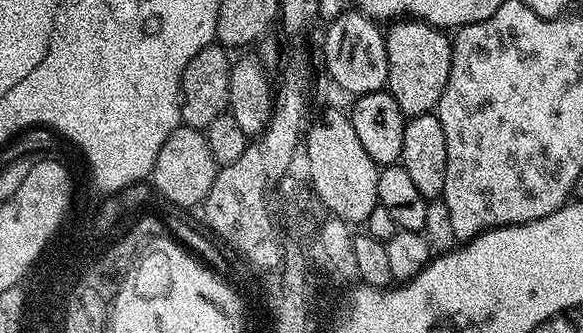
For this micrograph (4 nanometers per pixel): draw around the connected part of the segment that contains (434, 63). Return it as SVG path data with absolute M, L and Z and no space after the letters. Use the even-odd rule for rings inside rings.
M399 19L385 29L387 39L387 92L397 99L404 117L435 113L441 95L445 95L445 83L449 83L452 38L444 30L418 19Z

